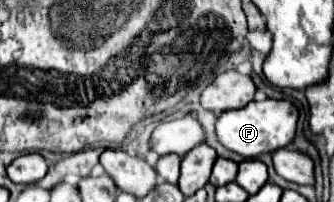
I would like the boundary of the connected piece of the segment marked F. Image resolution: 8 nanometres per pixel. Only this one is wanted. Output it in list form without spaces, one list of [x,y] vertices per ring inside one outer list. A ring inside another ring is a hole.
[[[264,99],[264,101],[250,101],[242,109],[224,111],[216,123],[218,141],[228,147],[230,151],[242,155],[244,159],[254,159],[260,153],[272,153],[280,147],[292,143],[296,135],[298,123],[298,109],[286,99]]]

